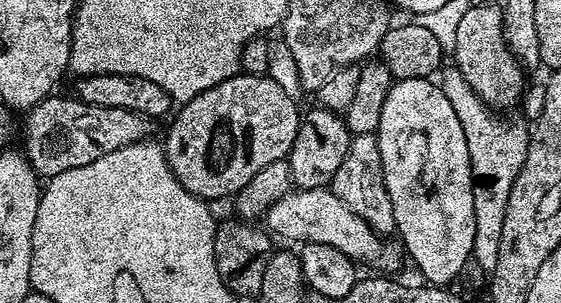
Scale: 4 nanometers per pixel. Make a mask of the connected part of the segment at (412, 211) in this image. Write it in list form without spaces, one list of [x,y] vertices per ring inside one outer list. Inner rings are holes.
[[[431,78],[398,79],[393,82],[382,105],[381,121],[374,132],[380,150],[380,168],[386,193],[394,209],[395,234],[403,250],[416,262],[416,267],[432,285],[452,285],[473,258],[474,193],[470,153],[462,124],[446,94]]]

